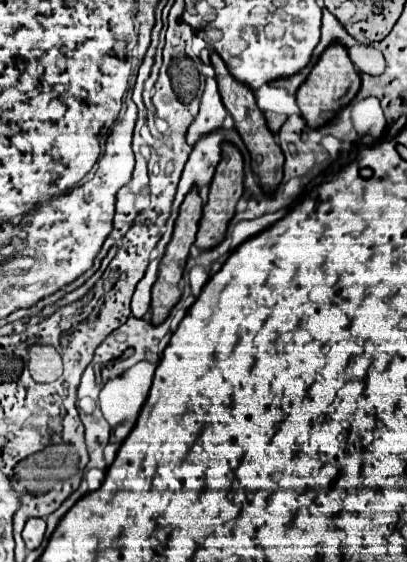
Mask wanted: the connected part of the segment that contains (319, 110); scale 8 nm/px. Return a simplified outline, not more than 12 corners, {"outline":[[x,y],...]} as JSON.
{"outline":[[339,42],[297,90],[309,126],[323,126],[353,100],[359,72]]}

